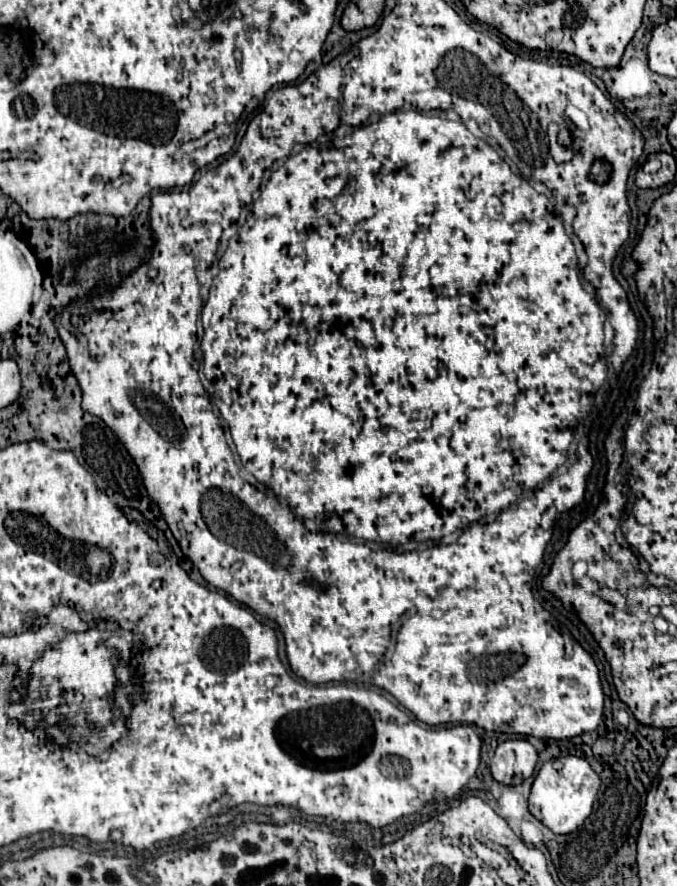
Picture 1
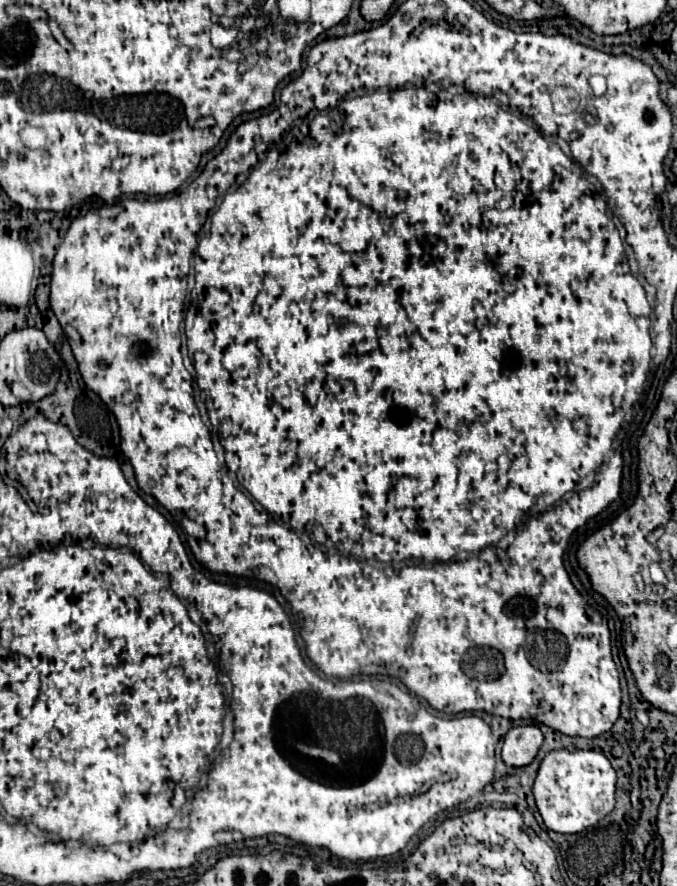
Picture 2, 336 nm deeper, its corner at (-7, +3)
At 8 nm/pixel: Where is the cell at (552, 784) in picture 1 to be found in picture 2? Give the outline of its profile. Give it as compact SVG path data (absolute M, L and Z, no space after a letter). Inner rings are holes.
M552 750L540 762L534 782L534 798L548 830L560 834L576 834L594 826L614 810L616 772L608 758L596 750Z

